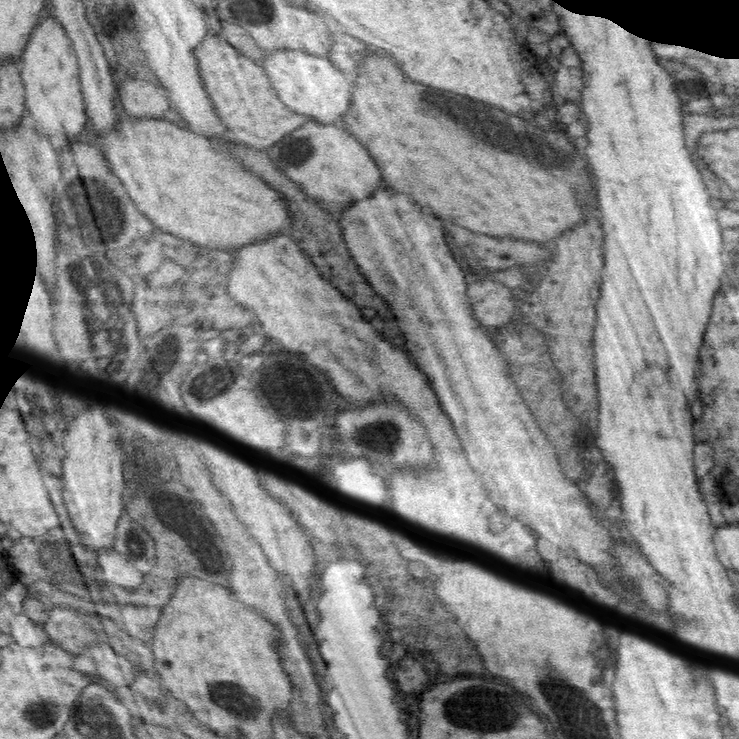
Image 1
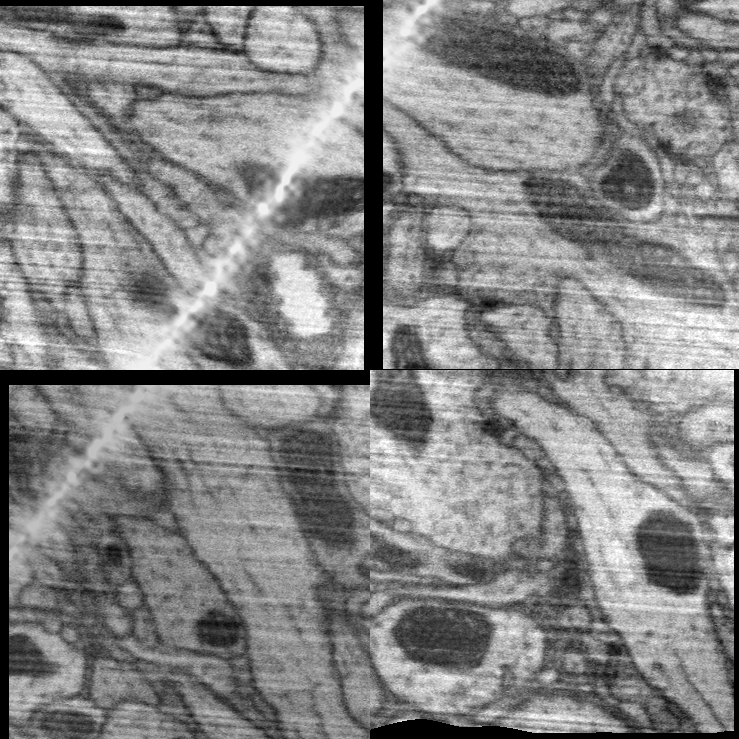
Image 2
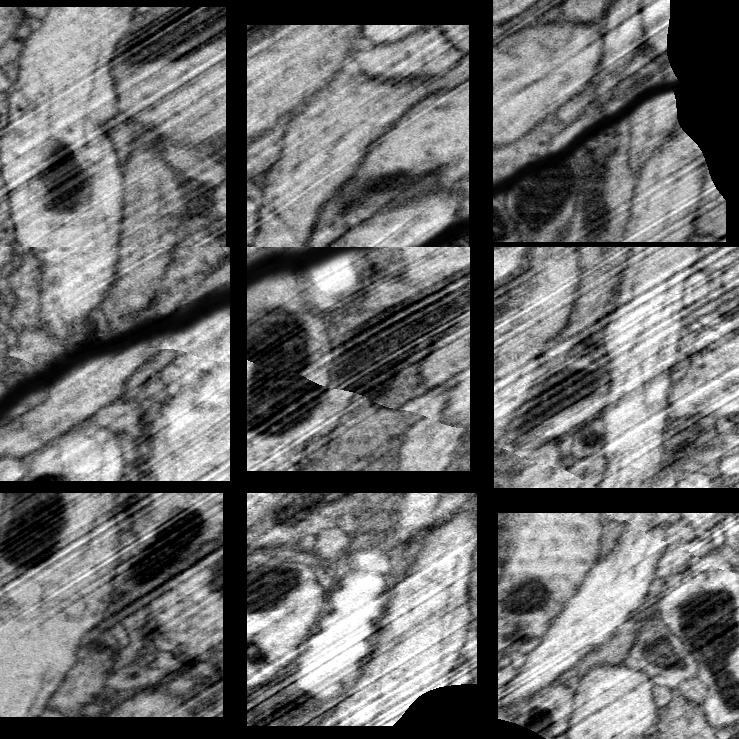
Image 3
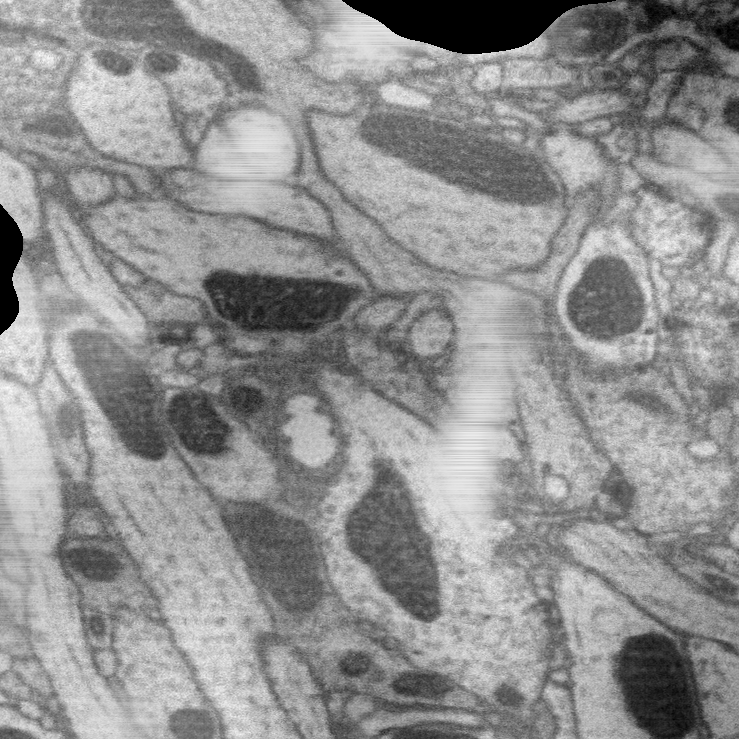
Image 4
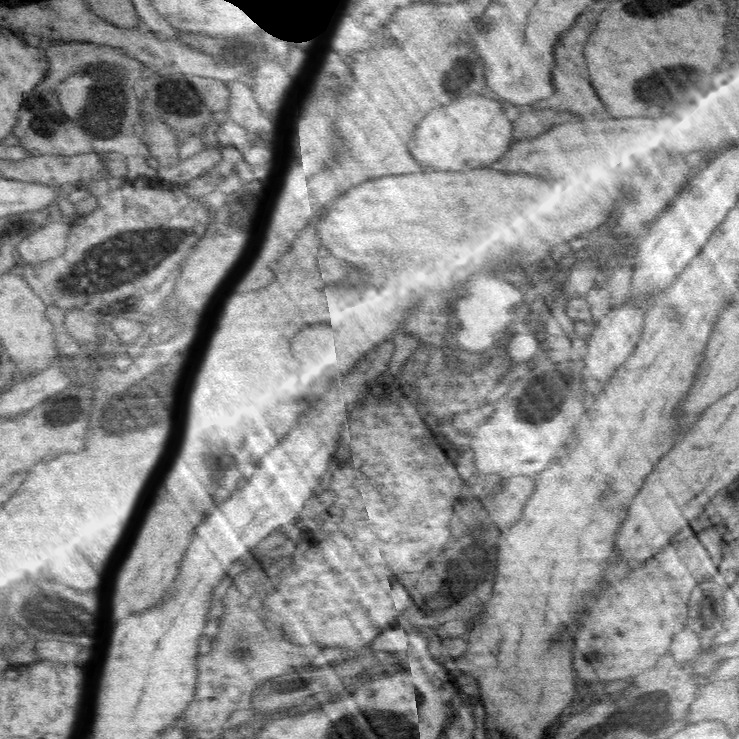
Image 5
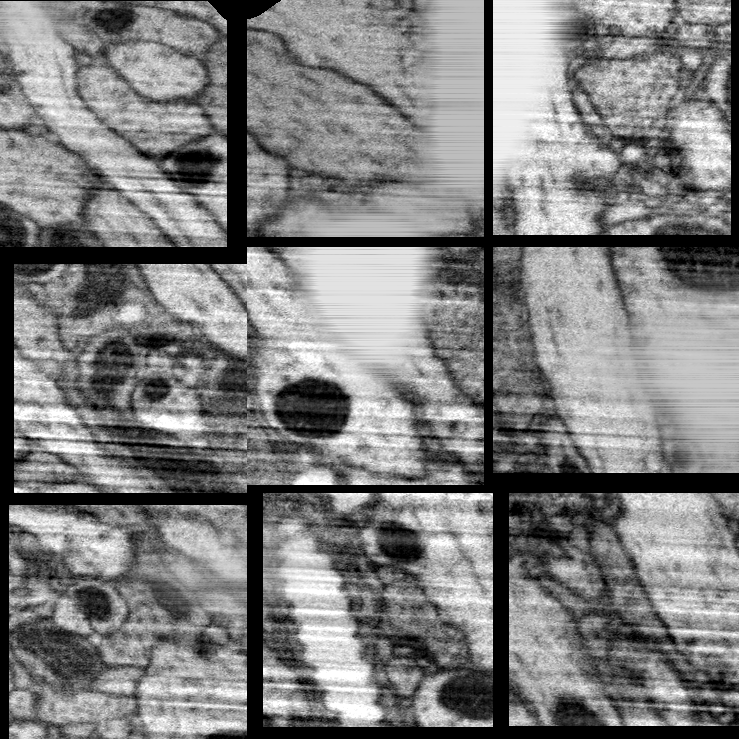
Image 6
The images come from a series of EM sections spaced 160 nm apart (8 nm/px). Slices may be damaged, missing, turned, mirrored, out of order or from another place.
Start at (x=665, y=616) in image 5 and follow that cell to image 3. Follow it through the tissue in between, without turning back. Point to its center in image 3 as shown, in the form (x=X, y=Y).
(x=554, y=539)

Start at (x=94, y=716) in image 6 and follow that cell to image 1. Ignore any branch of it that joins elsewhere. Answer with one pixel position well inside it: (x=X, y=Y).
(x=67, y=628)

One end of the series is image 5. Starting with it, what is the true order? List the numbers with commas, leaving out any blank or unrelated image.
5, 2, 4, 3, 1, 6

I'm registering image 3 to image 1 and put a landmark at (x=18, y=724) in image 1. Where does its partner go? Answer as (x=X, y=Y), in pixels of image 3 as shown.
(x=730, y=646)

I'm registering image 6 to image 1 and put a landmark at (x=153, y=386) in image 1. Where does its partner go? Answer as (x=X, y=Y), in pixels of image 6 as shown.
(x=106, y=405)

